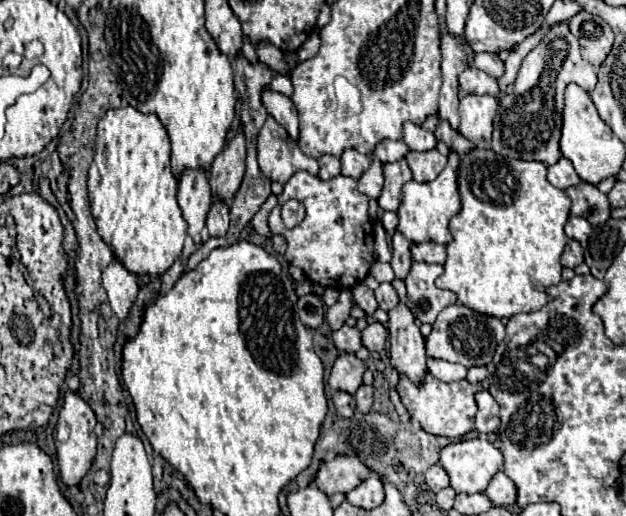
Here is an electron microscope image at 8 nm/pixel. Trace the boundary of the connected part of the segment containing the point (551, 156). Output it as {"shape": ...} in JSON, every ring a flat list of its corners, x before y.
{"shape":[[559,22,551,26,543,40,525,56,511,96,507,94,501,98,495,116,491,150,515,160,537,160,543,164,555,164,561,158,559,138,563,92,571,82,591,92,597,84,597,74,595,68,581,58,579,42,571,34,569,24]]}

